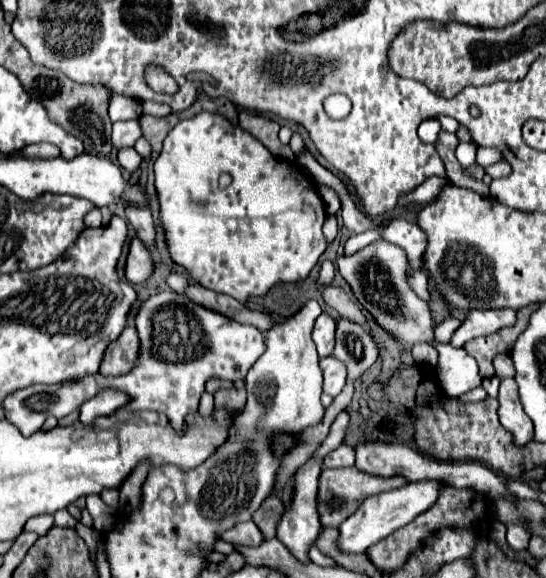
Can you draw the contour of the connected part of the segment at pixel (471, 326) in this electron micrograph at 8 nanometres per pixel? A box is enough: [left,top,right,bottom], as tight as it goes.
[451,308,515,348]

